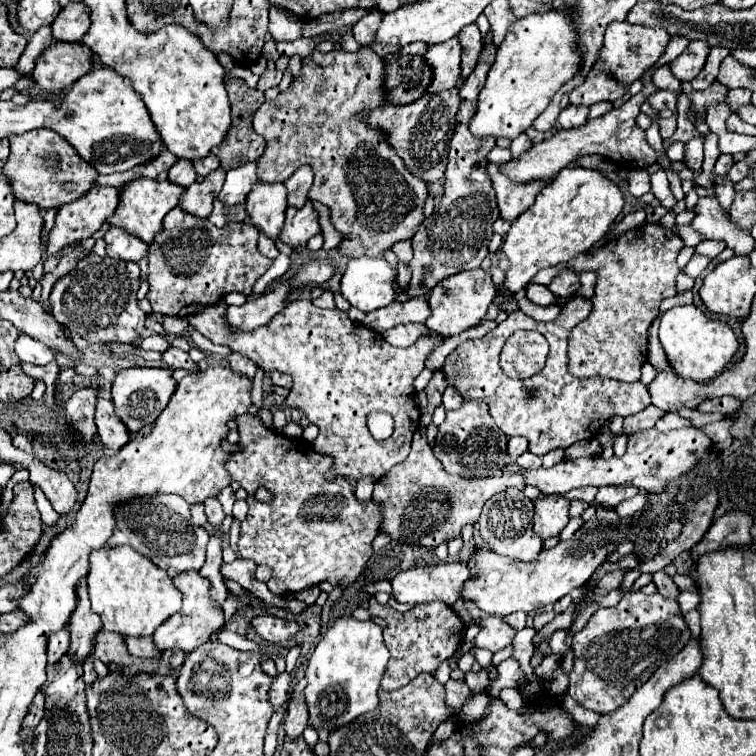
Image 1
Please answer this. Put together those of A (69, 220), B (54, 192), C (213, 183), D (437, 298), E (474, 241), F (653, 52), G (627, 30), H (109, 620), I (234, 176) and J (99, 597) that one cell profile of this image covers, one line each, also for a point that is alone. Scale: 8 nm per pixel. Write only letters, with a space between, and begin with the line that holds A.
A
B
C
D
E
F G
H J
I

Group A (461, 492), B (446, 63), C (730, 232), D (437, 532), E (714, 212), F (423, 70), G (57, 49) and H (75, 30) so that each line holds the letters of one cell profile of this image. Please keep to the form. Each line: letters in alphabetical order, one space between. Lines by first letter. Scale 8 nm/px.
A D
B
C E
F
G
H

